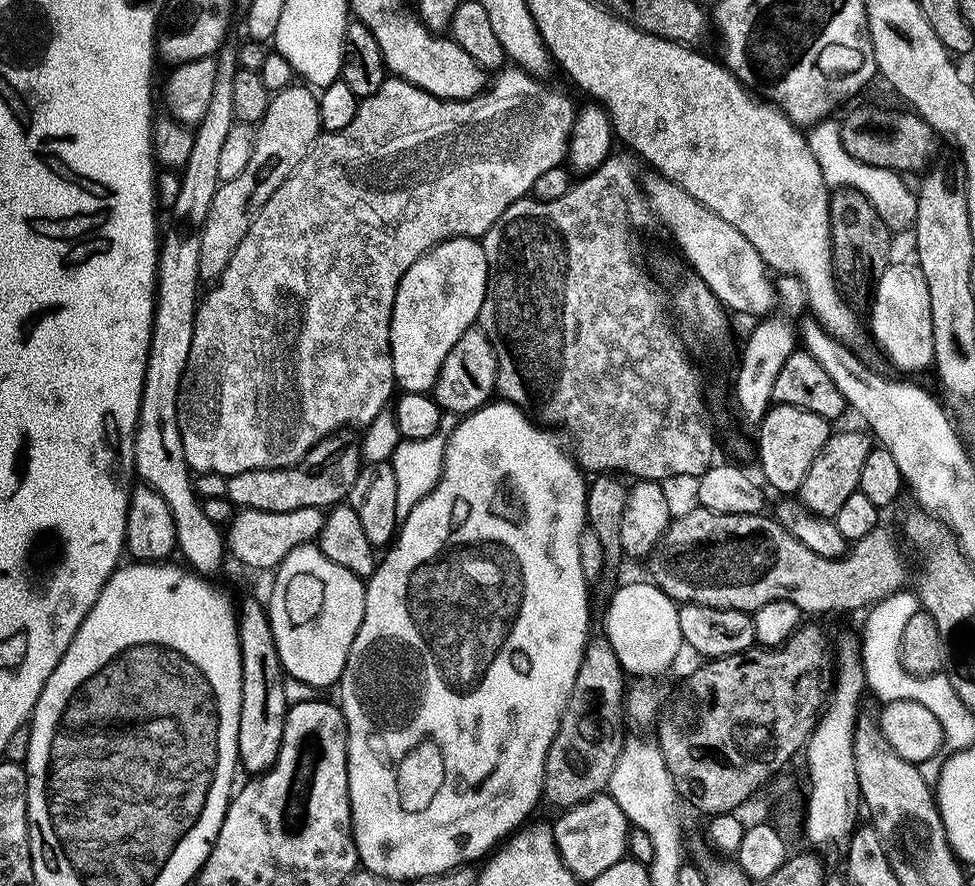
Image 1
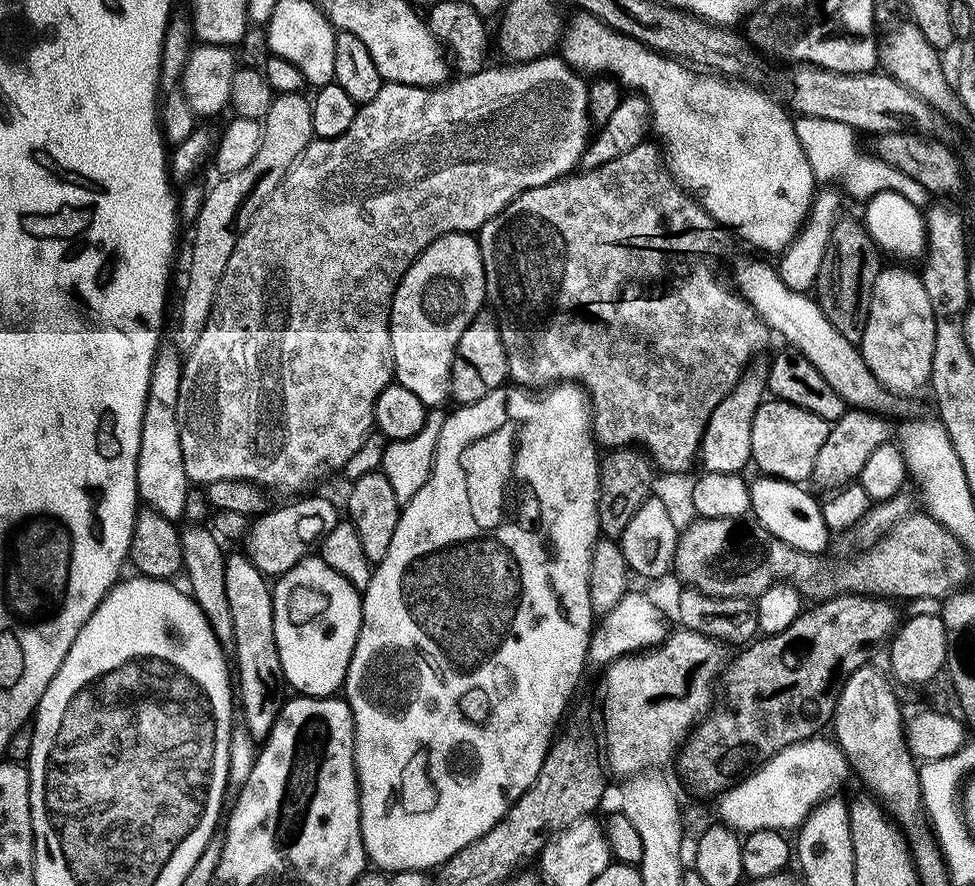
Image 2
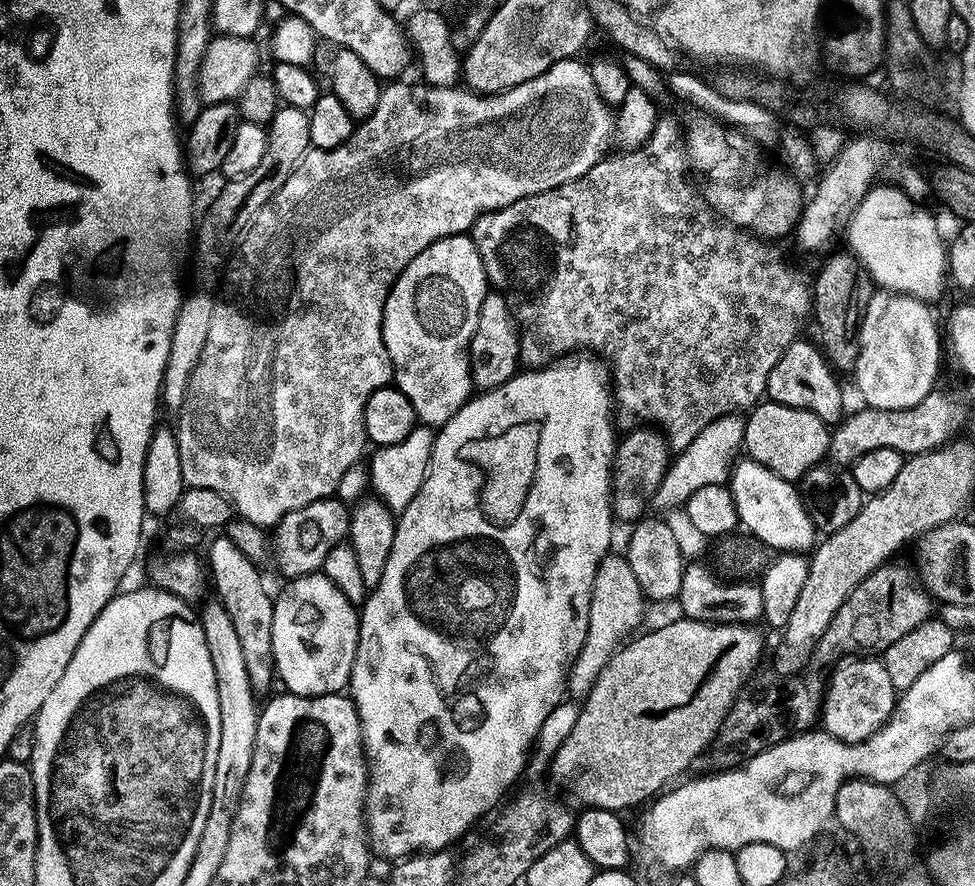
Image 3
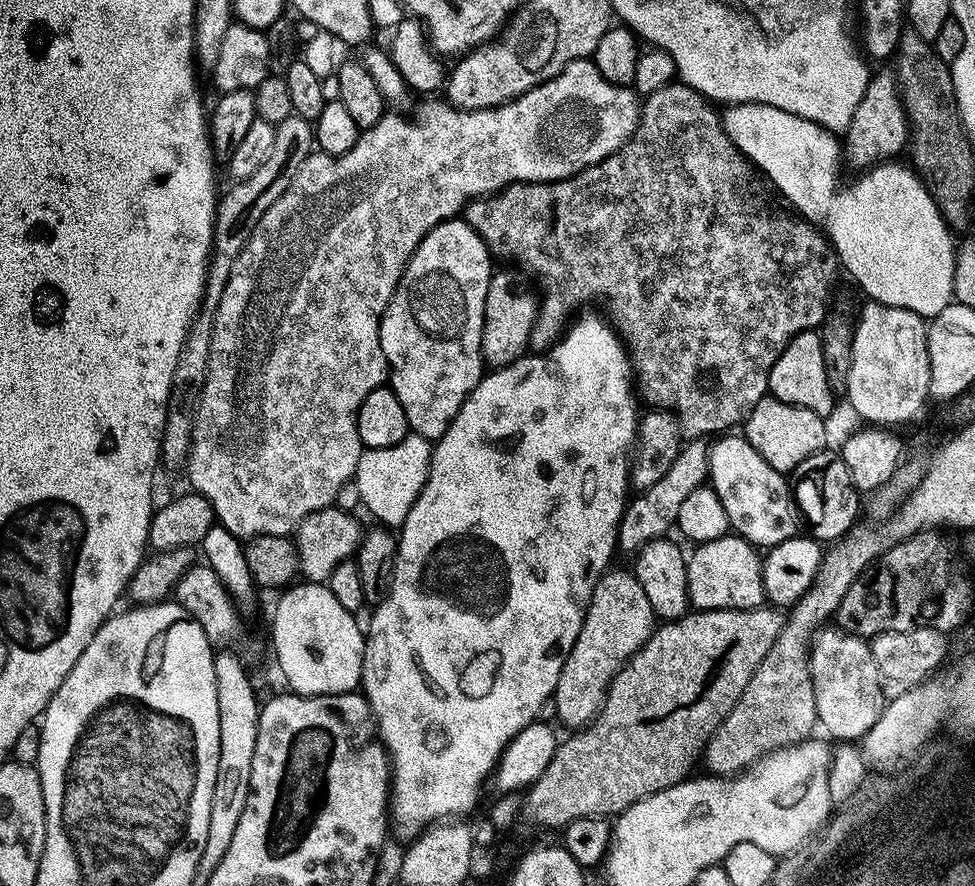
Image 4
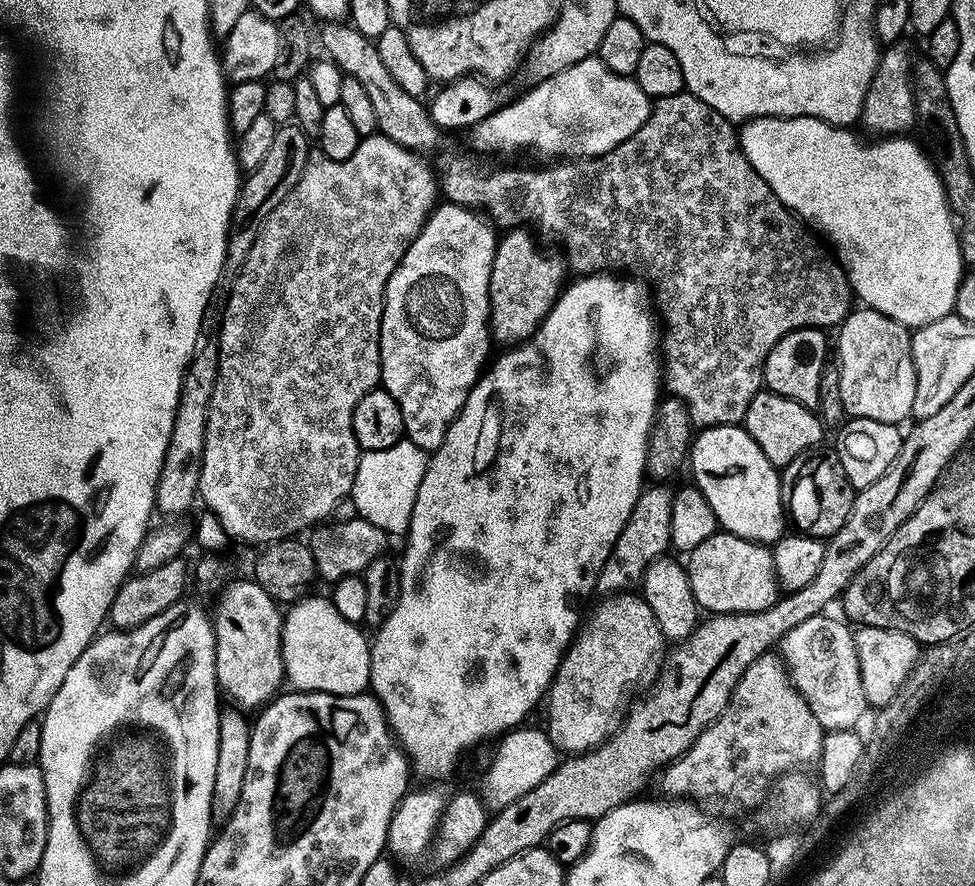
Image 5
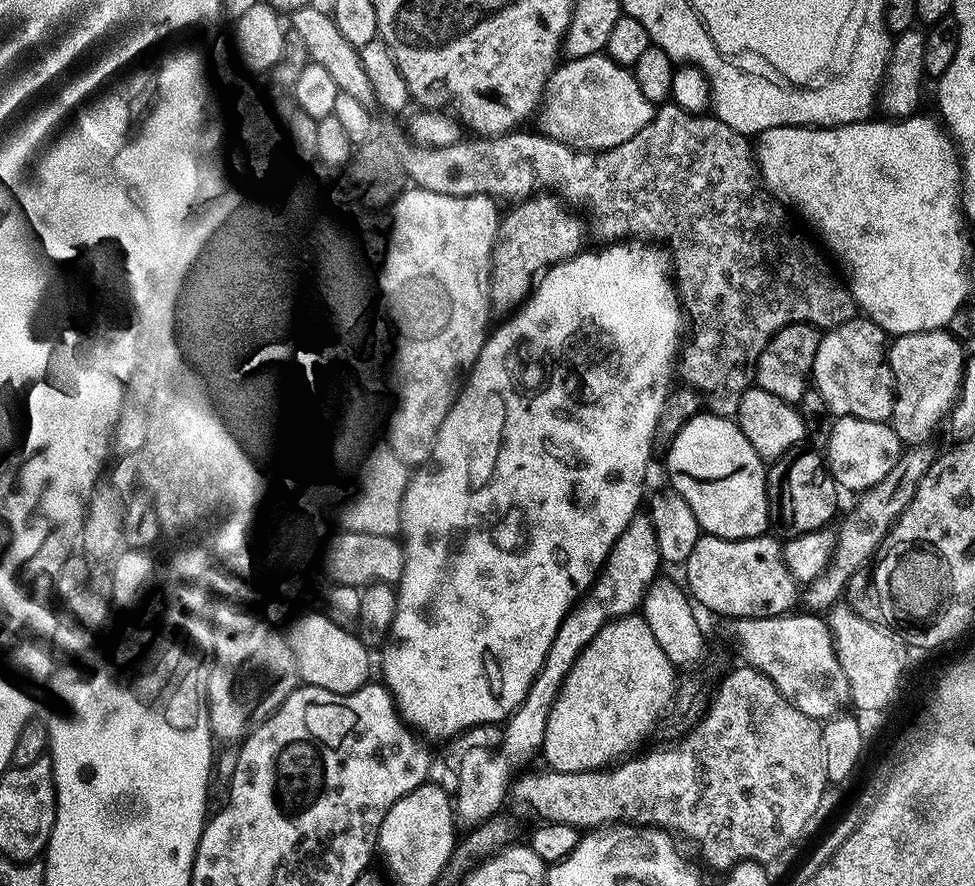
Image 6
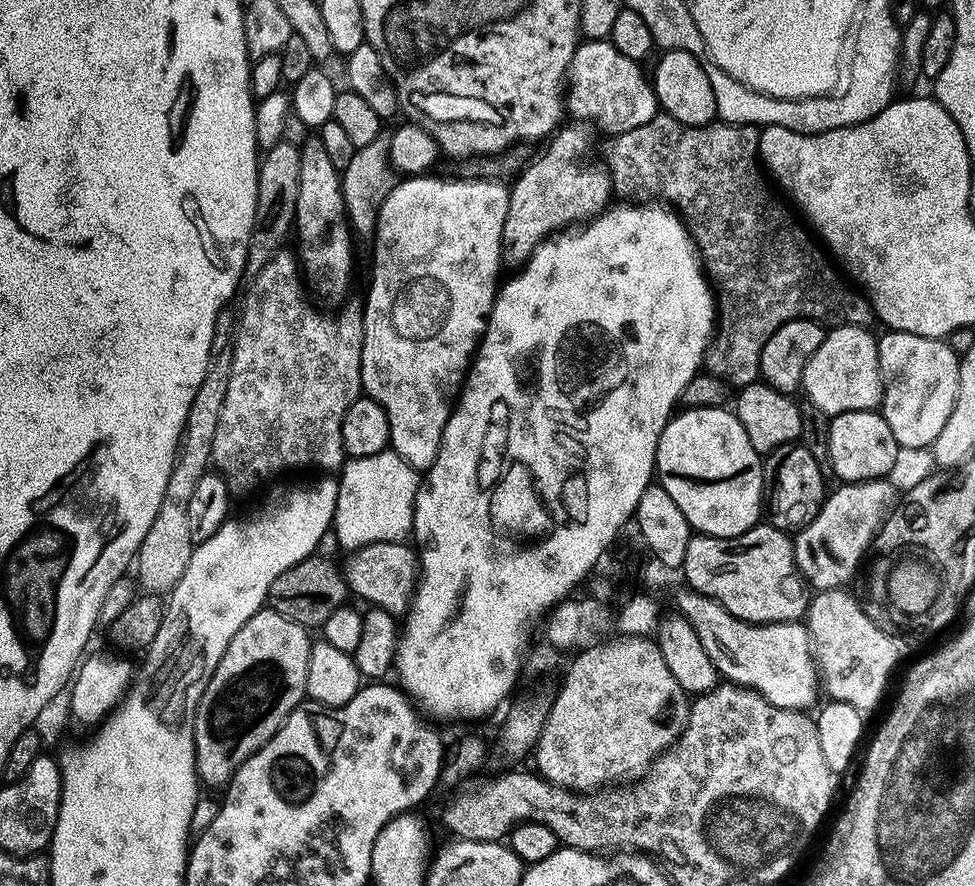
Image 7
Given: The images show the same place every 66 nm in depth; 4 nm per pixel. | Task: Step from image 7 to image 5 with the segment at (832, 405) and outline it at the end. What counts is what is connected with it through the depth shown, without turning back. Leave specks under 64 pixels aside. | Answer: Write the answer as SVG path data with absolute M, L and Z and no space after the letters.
M857 307L849 312L834 336L834 364L836 360L836 388L840 391L840 404L849 417L874 418L878 422L899 425L900 420L912 416L916 397L916 371L912 361L912 338L903 324L886 318L873 308Z

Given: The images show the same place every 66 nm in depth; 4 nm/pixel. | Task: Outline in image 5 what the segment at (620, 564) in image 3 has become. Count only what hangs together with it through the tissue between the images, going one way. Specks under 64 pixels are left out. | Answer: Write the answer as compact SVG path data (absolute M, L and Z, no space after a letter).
M626 591L609 595L601 600L604 601L593 610L589 620L587 617L583 621L582 627L568 645L568 651L564 653L556 676L548 685L546 693L546 705L548 704L546 731L553 746L564 754L590 752L599 744L603 744L620 727L621 719L630 704L628 695L635 688L643 689L651 685L661 667L662 653L666 648L658 618L654 618L654 610L650 610L643 595Z

